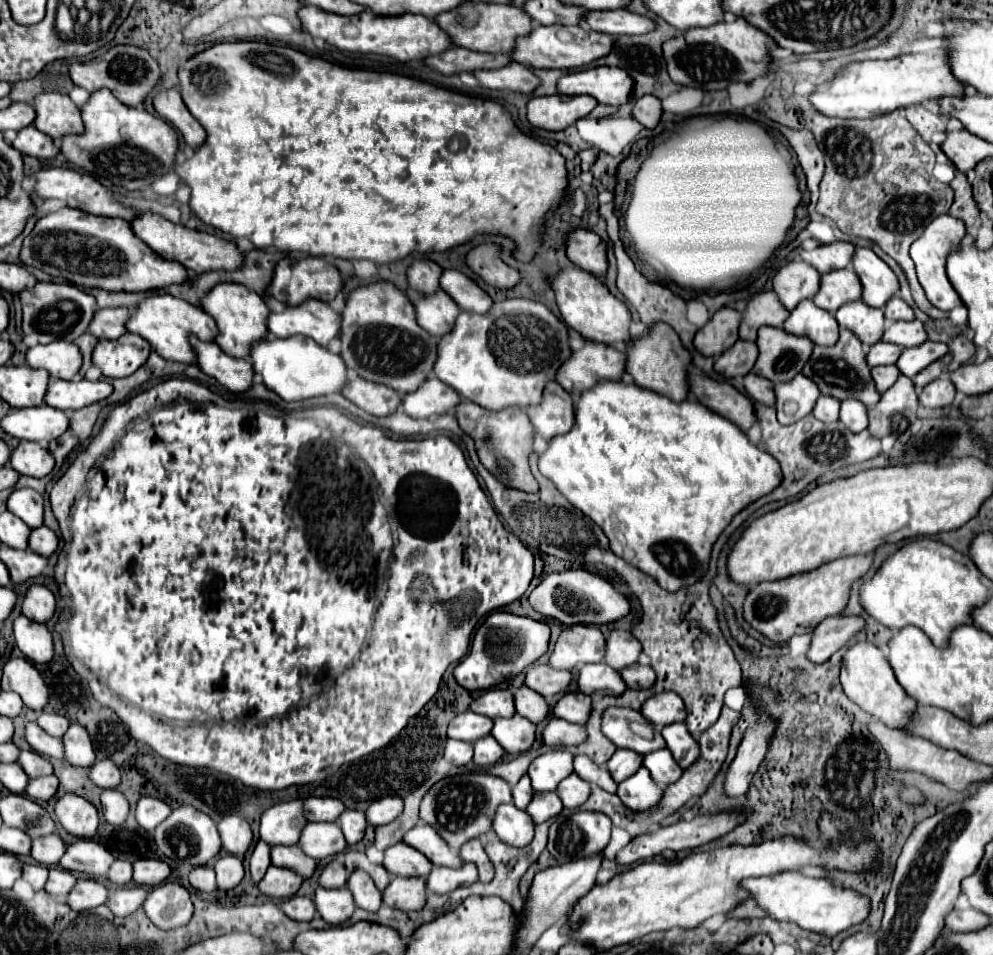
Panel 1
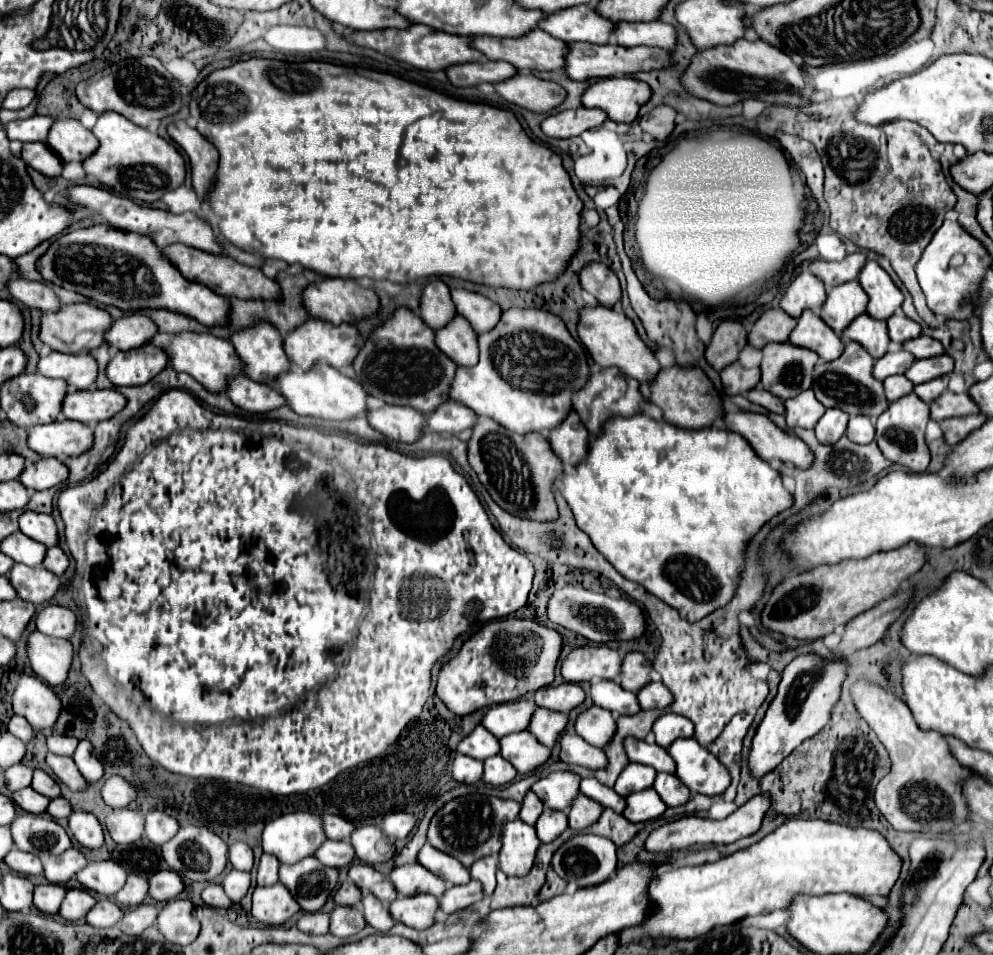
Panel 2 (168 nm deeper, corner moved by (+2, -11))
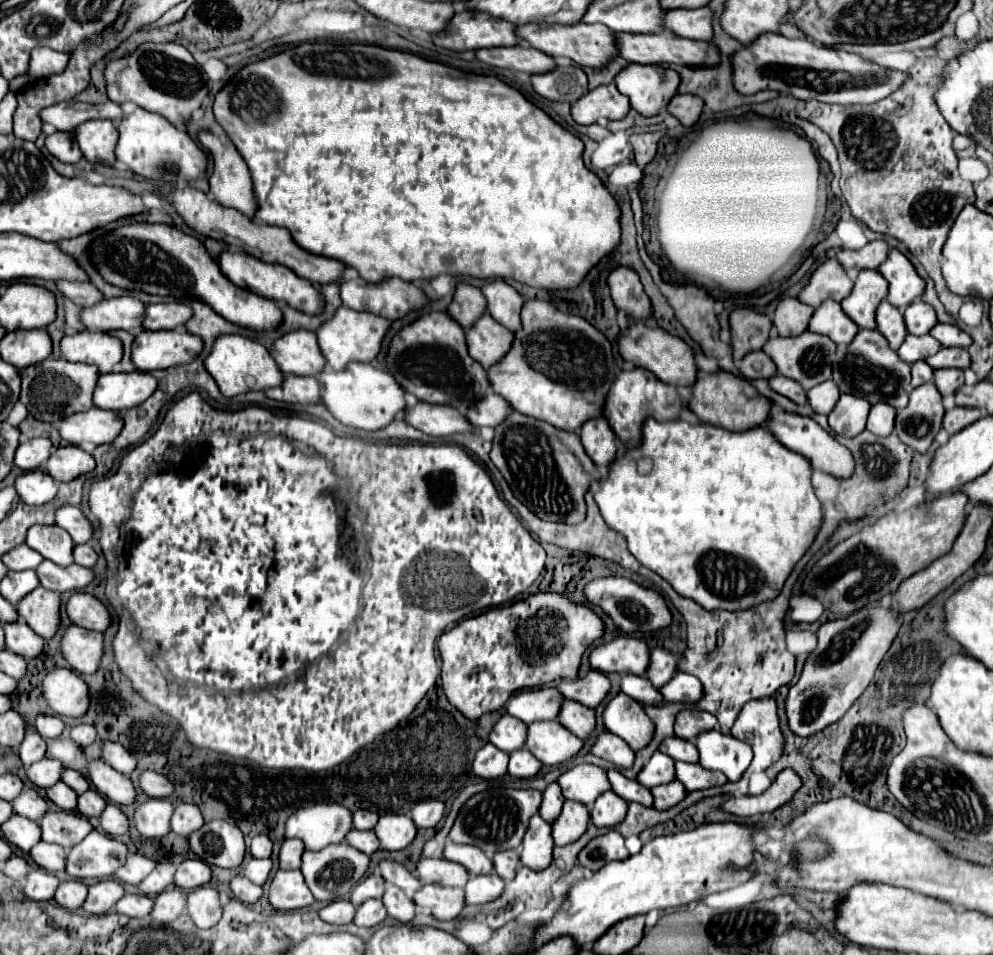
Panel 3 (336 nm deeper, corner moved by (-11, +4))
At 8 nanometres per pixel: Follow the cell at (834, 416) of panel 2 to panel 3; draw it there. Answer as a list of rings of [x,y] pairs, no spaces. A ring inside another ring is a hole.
[[[841,395],[835,409],[829,413],[829,427],[845,437],[853,437],[865,429],[869,403],[861,401],[861,397]]]

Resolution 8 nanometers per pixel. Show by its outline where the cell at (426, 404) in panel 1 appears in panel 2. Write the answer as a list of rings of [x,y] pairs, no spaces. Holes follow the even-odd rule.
[[[448,400],[444,402],[436,412],[426,416],[426,426],[432,432],[438,434],[458,434],[466,428],[474,428],[476,424],[476,412],[472,412],[470,408],[466,408],[464,404],[456,402],[456,400]]]

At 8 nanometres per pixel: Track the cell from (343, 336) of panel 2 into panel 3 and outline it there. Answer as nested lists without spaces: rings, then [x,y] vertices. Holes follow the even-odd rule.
[[[341,305],[335,311],[335,315],[315,331],[315,335],[317,335],[319,349],[321,349],[327,365],[335,371],[341,371],[341,369],[345,369],[345,365],[349,361],[369,363],[371,359],[375,359],[375,355],[379,353],[379,347],[381,347],[381,339],[387,333],[387,329],[389,329],[387,319],[373,315],[373,313],[359,313],[359,311],[353,311],[353,309]]]

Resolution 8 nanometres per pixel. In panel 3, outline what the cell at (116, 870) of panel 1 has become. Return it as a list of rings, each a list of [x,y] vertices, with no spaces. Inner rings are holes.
[[[157,863],[157,867],[137,887],[143,895],[155,897],[157,893],[161,893],[161,891],[165,891],[167,887],[173,885],[173,873],[175,873],[175,865]]]

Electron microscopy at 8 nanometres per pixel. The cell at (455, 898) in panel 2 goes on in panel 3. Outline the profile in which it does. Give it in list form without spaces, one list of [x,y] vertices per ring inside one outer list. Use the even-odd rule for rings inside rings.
[[[495,873],[471,877],[465,885],[465,903],[479,905],[479,903],[487,903],[489,899],[493,901],[495,897],[501,895],[501,889],[503,889],[503,879],[497,877]]]

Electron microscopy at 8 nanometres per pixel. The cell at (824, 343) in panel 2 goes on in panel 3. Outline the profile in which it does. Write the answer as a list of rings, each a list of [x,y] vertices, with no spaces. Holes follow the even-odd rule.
[[[825,299],[813,313],[809,321],[809,331],[829,337],[833,343],[849,343],[857,335],[859,327],[843,313],[841,305]]]

